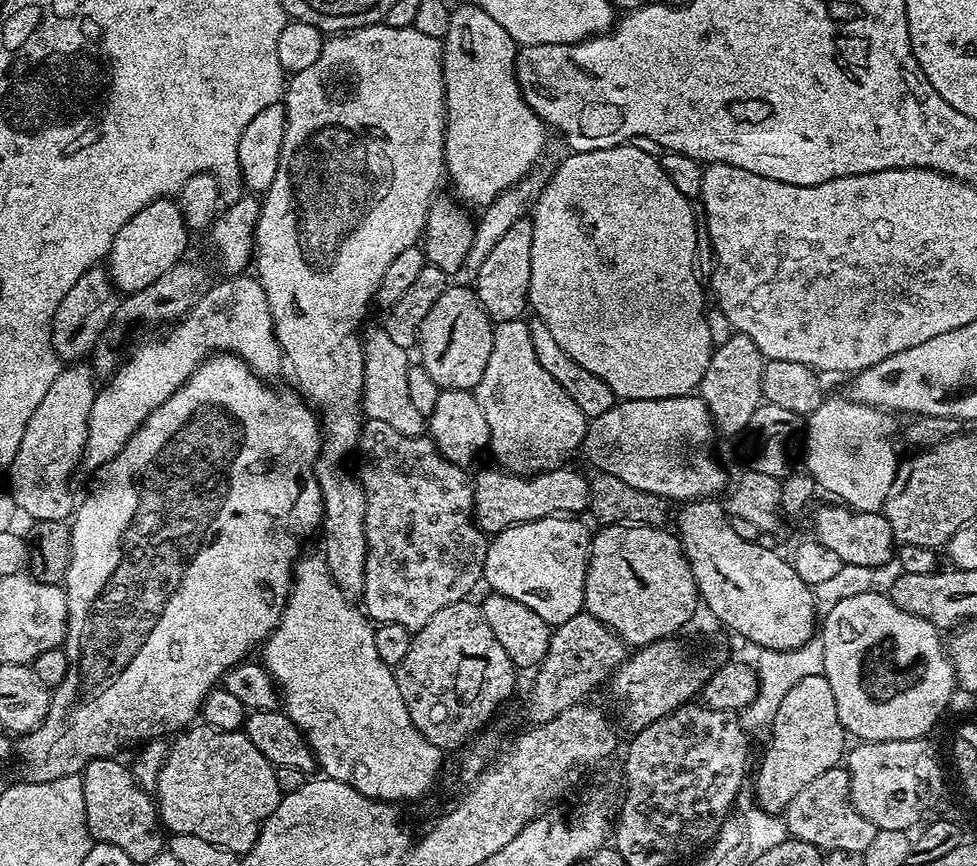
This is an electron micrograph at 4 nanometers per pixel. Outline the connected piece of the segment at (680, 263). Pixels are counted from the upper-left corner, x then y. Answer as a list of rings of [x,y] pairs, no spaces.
[[[635,143],[619,144],[613,148],[606,150],[594,150],[593,152],[572,152],[561,162],[556,168],[556,173],[547,177],[547,184],[539,198],[537,198],[535,207],[532,208],[530,219],[534,226],[534,246],[530,249],[530,290],[528,291],[528,303],[531,311],[535,313],[539,320],[546,322],[546,327],[550,330],[550,334],[554,334],[554,342],[558,342],[558,346],[562,346],[562,350],[566,350],[566,354],[570,354],[570,358],[574,358],[574,362],[578,362],[578,366],[586,366],[586,370],[590,370],[590,374],[594,374],[598,378],[602,378],[602,382],[606,382],[606,386],[610,386],[610,390],[614,390],[614,394],[620,400],[634,399],[668,399],[675,396],[687,396],[695,393],[702,382],[702,374],[706,374],[706,366],[710,366],[710,358],[714,347],[714,339],[712,340],[712,332],[708,329],[708,320],[704,317],[704,292],[700,289],[700,284],[696,281],[696,220],[698,224],[698,216],[692,213],[692,204],[686,197],[680,193],[680,188],[664,173],[664,168],[660,165],[661,161],[657,157],[646,154]]]

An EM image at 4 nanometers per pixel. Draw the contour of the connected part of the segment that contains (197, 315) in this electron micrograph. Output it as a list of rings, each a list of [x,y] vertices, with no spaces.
[[[232,274],[224,279],[228,280],[222,281],[221,284],[213,283],[205,296],[181,320],[175,321],[167,329],[169,332],[161,340],[148,340],[141,348],[134,349],[132,357],[125,364],[123,361],[116,371],[103,381],[90,410],[83,467],[99,470],[104,467],[105,462],[116,457],[123,450],[125,442],[136,433],[142,421],[155,408],[162,406],[162,402],[166,402],[166,398],[170,398],[170,394],[174,394],[174,390],[178,390],[178,386],[182,386],[186,378],[194,374],[200,363],[213,354],[230,352],[239,356],[261,378],[272,378],[268,376],[274,376],[279,372],[280,364],[282,365],[280,343],[272,331],[270,306],[266,302],[266,294],[259,280],[252,274]]]

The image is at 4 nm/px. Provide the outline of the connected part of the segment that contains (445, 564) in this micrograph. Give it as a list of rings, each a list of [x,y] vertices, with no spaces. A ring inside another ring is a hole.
[[[365,419],[364,427],[360,429],[360,447],[358,457],[360,456],[360,472],[358,468],[358,479],[362,490],[366,494],[366,568],[364,574],[364,591],[362,593],[363,611],[366,613],[369,621],[376,624],[397,624],[406,626],[408,631],[417,632],[442,606],[450,606],[454,602],[465,599],[469,595],[468,591],[477,583],[481,583],[484,574],[484,559],[488,549],[489,537],[483,530],[476,525],[472,514],[474,506],[474,494],[472,493],[472,480],[467,476],[465,469],[461,465],[455,464],[444,457],[438,446],[427,435],[407,437],[406,434],[399,433],[393,427],[385,422]]]

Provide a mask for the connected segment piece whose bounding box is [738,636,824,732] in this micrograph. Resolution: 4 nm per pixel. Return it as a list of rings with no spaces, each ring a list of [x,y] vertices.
[[[818,636],[812,637],[803,646],[792,648],[789,651],[776,651],[773,648],[759,647],[756,644],[747,645],[744,654],[745,661],[755,670],[759,679],[758,694],[748,706],[741,708],[738,713],[740,725],[746,732],[752,732],[758,728],[764,729],[771,725],[777,714],[778,705],[786,698],[787,691],[794,683],[804,677],[818,676],[824,671],[824,655],[822,654],[822,642]]]

